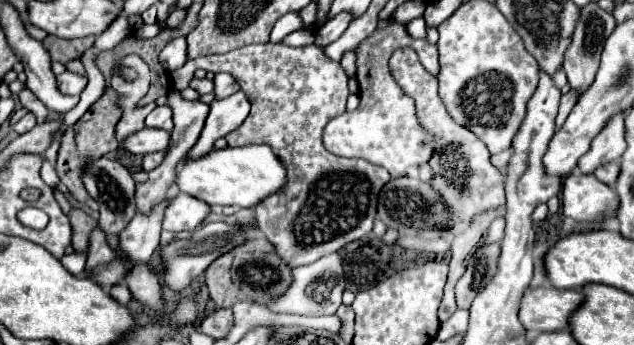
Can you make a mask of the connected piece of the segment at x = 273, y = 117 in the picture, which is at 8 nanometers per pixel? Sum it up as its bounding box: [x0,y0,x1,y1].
[170,43,391,269]

